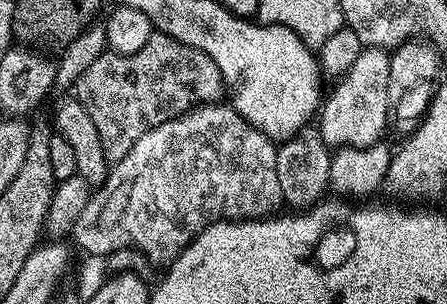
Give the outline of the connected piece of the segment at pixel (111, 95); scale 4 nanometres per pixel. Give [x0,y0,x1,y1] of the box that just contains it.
[75,32,223,164]

